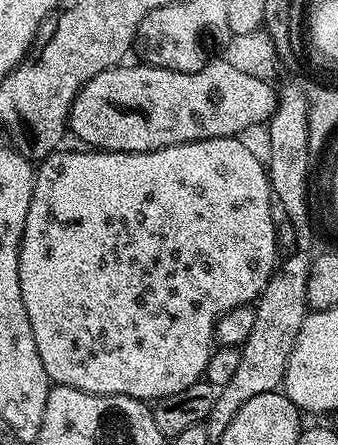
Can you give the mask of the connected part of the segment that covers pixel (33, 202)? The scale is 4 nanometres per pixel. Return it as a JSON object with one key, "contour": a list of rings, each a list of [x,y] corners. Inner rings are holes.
{"contour":[[[217,137],[216,139],[202,139],[192,143],[173,145],[156,151],[100,151],[98,149],[79,149],[83,151],[63,151],[56,149],[50,155],[38,160],[35,167],[35,184],[31,190],[29,201],[29,213],[25,217],[25,229],[23,230],[23,243],[19,247],[19,280],[21,281],[21,295],[25,301],[26,312],[29,313],[29,321],[33,325],[33,337],[37,341],[38,352],[41,353],[42,364],[45,365],[47,376],[52,384],[60,387],[72,387],[81,389],[85,393],[94,395],[124,395],[144,401],[158,401],[169,397],[169,393],[177,393],[181,389],[189,389],[189,385],[200,382],[206,376],[207,366],[211,352],[217,347],[217,324],[219,318],[229,309],[246,303],[254,304],[270,281],[280,258],[281,246],[277,234],[277,216],[271,212],[273,196],[271,193],[271,178],[267,175],[267,169],[262,158],[252,155],[245,149],[238,137]]]}

